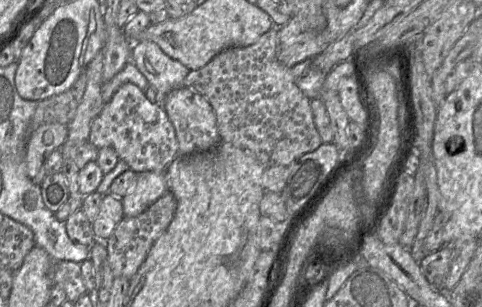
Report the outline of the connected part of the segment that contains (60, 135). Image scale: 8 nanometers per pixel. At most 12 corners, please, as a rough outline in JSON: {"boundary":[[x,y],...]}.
{"boundary":[[47,123],[29,133],[28,177],[40,185],[49,154],[67,139],[68,126]]}

